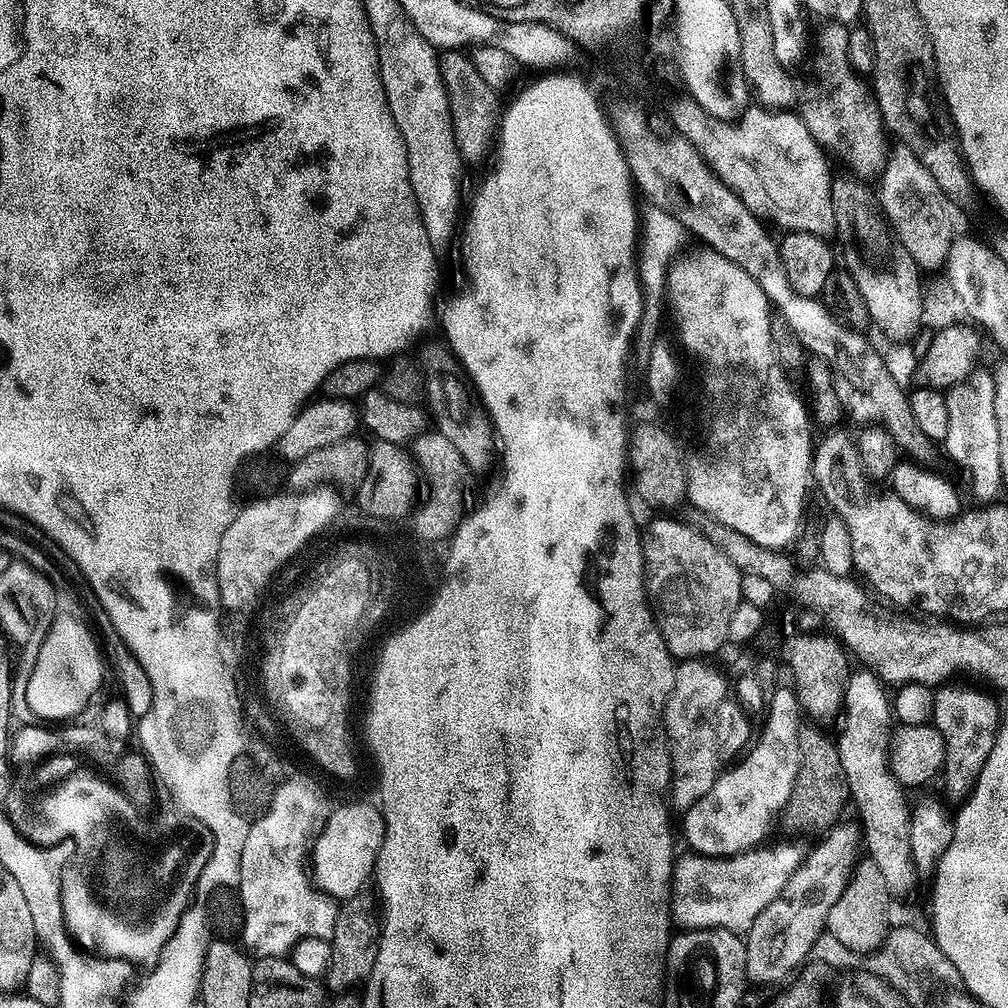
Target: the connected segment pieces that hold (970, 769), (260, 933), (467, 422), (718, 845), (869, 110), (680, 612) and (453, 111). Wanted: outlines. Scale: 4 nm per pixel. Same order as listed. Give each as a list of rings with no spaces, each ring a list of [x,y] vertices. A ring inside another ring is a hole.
[[[945,682],[935,689],[930,720],[948,742],[948,754],[942,772],[944,788],[956,802],[960,802],[971,792],[986,758],[990,758],[990,750],[994,750],[1002,721],[1000,704],[990,693],[956,683]]]
[[[281,800],[275,804],[272,814],[252,832],[244,849],[243,892],[247,911],[242,915],[244,922],[243,947],[253,957],[284,956],[302,938],[322,938],[329,941],[334,934],[334,922],[338,909],[337,901],[318,891],[306,871],[306,857],[310,852],[310,837],[303,833],[310,820],[317,816],[313,804],[306,801]]]
[[[437,340],[426,341],[417,350],[417,357],[415,356],[420,374],[424,377],[424,396],[426,401],[428,400],[429,408],[427,411],[430,416],[430,411],[432,411],[432,416],[436,419],[435,431],[441,432],[446,438],[450,438],[450,442],[454,442],[454,450],[458,450],[458,454],[462,454],[465,465],[469,469],[484,468],[491,460],[492,463],[494,460],[492,422],[489,420],[483,404],[478,402],[473,389],[461,379],[462,369],[456,357],[452,355],[451,348],[447,343]]]
[[[791,687],[780,688],[767,701],[768,721],[764,733],[755,740],[742,758],[737,759],[702,794],[702,798],[687,805],[684,816],[684,836],[693,853],[707,858],[729,858],[740,852],[761,847],[772,832],[780,811],[789,807],[796,779],[800,776],[798,730],[802,723],[799,698]]]
[[[833,22],[824,27],[828,28],[814,36],[814,55],[810,60],[812,81],[805,88],[803,85],[799,93],[798,115],[817,143],[825,150],[833,148],[856,176],[879,177],[890,149],[889,142],[884,141],[886,129],[884,119],[880,116],[880,107],[848,61],[849,29]]]
[[[656,518],[644,536],[644,561],[646,563],[646,587],[654,601],[658,613],[658,623],[664,640],[668,643],[673,657],[677,661],[711,657],[711,652],[719,650],[729,643],[730,618],[738,610],[742,599],[742,575],[718,547],[703,531],[691,528],[680,520]]]
[[[444,50],[439,53],[440,73],[446,86],[450,102],[450,118],[454,130],[454,142],[465,161],[480,160],[489,155],[498,131],[498,121],[502,115],[502,104],[496,101],[497,89],[486,86],[486,82],[474,70],[471,55],[460,50]]]

